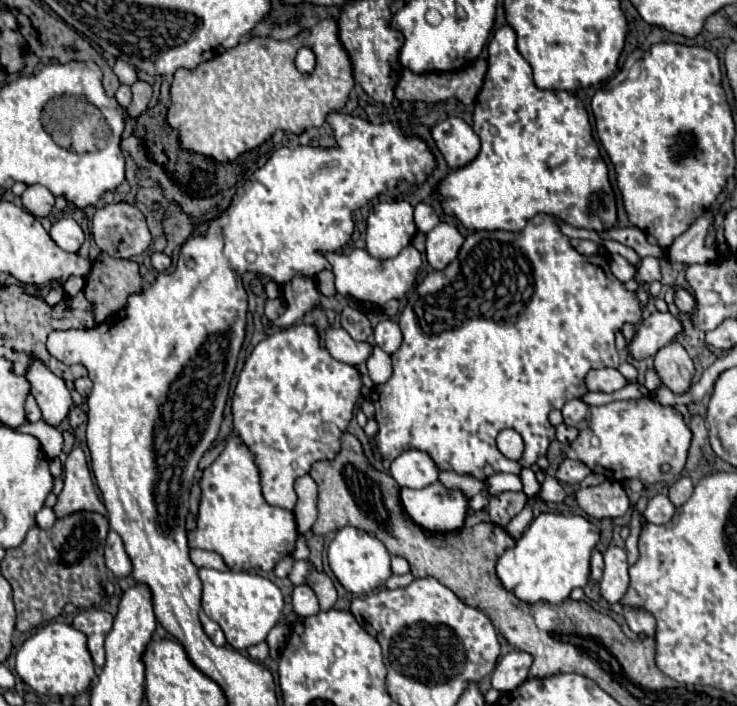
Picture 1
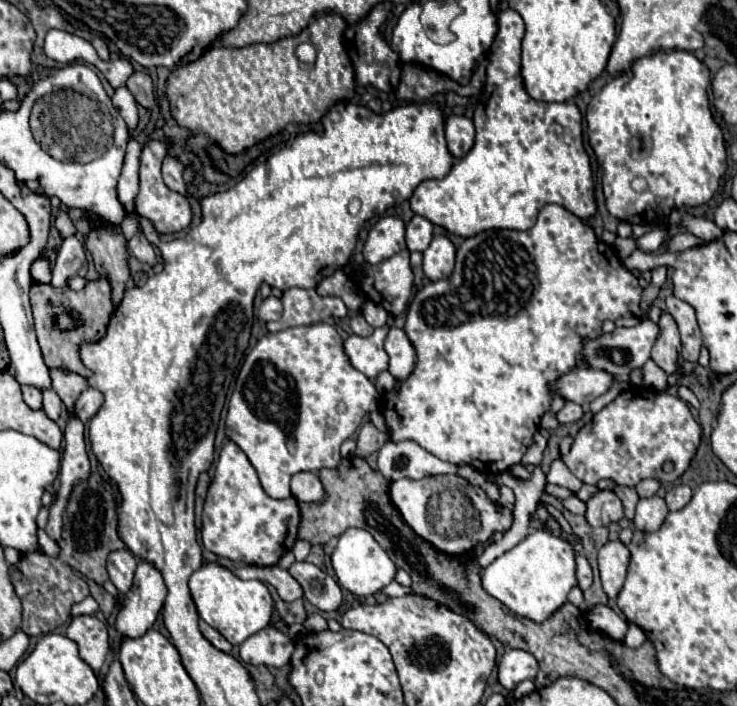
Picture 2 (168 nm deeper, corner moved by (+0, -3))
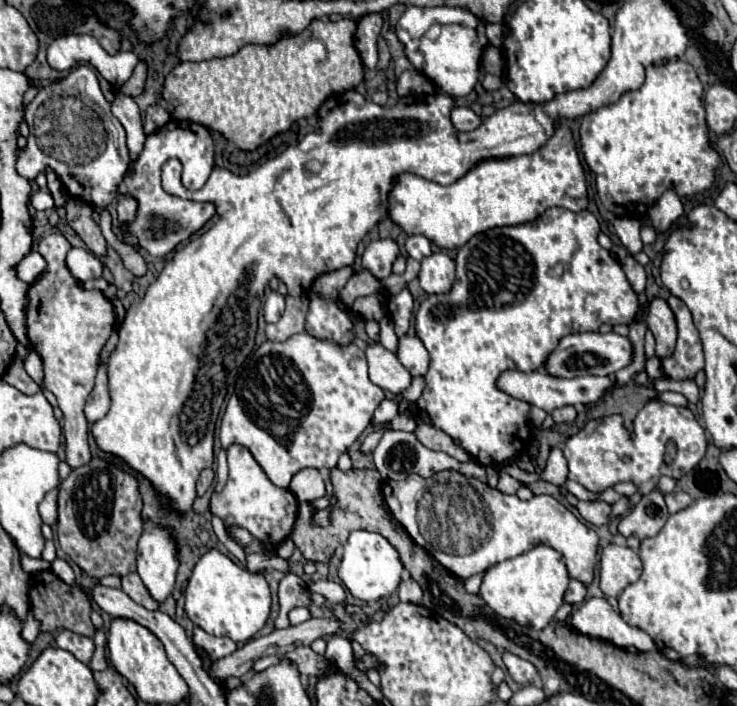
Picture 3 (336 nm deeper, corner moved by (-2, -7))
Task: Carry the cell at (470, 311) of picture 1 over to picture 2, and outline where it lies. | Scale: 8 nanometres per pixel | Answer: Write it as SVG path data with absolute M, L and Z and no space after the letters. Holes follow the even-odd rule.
M546 205L536 225L530 231L512 231L512 229L490 229L482 231L474 237L468 237L456 251L456 269L452 273L456 279L444 279L428 283L422 291L418 291L408 307L406 315L406 335L410 337L418 361L412 371L412 375L406 381L398 381L392 391L388 391L382 397L382 415L386 419L388 429L392 431L392 441L412 439L432 455L436 455L442 461L450 461L456 465L470 465L478 471L484 471L486 475L498 475L502 471L508 471L512 465L520 463L522 455L526 453L528 445L532 443L532 435L538 429L540 417L548 411L552 393L548 389L548 383L558 379L560 375L568 373L574 367L588 367L584 359L580 357L582 339L584 337L600 337L602 335L602 323L606 319L620 319L620 317L640 317L640 293L642 287L638 285L636 277L622 265L618 255L610 245L606 245L602 239L596 237L594 229L586 225L580 217L566 211L560 205Z

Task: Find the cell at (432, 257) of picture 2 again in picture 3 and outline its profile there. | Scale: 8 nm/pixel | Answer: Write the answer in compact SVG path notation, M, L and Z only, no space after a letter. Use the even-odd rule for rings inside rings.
M434 251L426 259L422 259L422 269L420 269L420 287L426 293L446 293L456 275L456 263L444 253L444 251Z

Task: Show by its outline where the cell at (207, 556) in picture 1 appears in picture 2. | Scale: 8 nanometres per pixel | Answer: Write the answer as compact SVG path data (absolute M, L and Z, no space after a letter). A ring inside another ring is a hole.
M246 565L242 569L234 569L232 571L240 577L240 579L258 579L264 583L270 583L276 587L276 591L282 595L284 601L294 601L302 597L302 587L300 583L284 569L280 569L278 565L272 567L258 567L258 565Z

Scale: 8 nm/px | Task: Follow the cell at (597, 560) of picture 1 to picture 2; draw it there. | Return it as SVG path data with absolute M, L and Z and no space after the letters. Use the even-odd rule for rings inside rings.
M582 553L576 555L576 581L582 591L586 591L592 585L592 569Z

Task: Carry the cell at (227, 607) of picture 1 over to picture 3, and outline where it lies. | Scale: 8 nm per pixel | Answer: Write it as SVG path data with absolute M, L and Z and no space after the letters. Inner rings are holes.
M216 549L208 551L196 563L184 597L186 613L198 627L210 635L230 637L236 643L250 641L264 627L270 615L270 587L264 579L264 571L250 573Z

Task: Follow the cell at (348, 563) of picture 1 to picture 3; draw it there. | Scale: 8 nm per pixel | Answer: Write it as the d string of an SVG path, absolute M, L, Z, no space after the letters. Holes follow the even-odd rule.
M354 531L348 537L348 543L344 545L344 555L342 555L342 563L338 567L338 575L340 575L340 581L344 583L344 587L356 599L376 601L376 599L386 597L392 591L396 591L402 569L404 567L398 559L396 549L382 535L370 533L370 531Z

